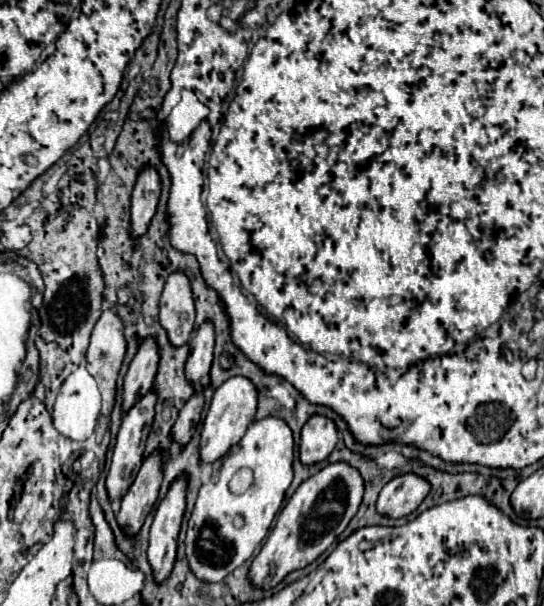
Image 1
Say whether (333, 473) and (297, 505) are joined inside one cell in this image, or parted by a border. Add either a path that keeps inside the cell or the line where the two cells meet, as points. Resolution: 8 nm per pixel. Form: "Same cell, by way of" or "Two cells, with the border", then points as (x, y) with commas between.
Same cell, by way of (297, 501)

